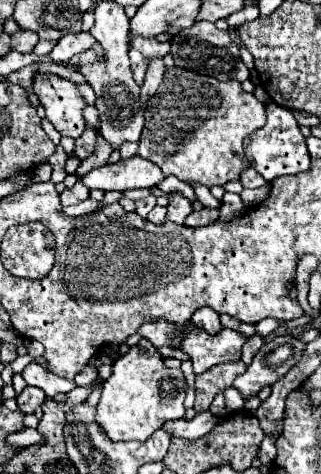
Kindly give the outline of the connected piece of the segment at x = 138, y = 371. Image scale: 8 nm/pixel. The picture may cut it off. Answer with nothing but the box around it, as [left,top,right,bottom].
[96,339,186,441]

